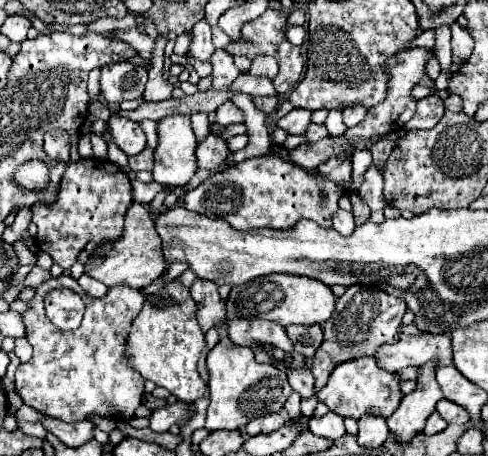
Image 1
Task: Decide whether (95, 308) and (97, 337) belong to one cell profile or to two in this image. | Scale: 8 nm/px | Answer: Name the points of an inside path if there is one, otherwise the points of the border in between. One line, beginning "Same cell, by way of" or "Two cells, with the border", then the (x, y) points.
Same cell, by way of (100, 323)

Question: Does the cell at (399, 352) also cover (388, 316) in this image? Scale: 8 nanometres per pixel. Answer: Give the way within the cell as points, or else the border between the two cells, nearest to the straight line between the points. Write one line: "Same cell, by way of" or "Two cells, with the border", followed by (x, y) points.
Two cells, with the border (375, 356), (376, 353), (378, 353), (378, 351), (382, 348), (382, 345), (391, 345), (397, 343), (401, 333)

